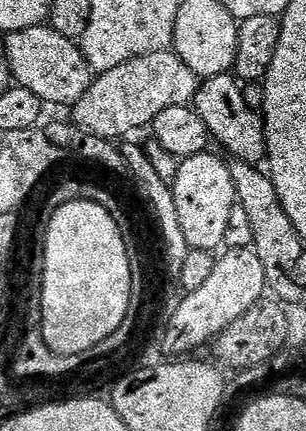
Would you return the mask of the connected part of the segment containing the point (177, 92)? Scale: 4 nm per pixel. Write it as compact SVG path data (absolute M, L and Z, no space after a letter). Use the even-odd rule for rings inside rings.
M173 50L149 52L143 56L132 58L112 70L103 72L93 77L89 90L72 106L74 112L73 123L83 124L91 137L101 137L105 141L113 141L114 136L126 136L145 124L150 124L161 117L164 110L177 104L189 105L198 92L200 77L178 57Z

